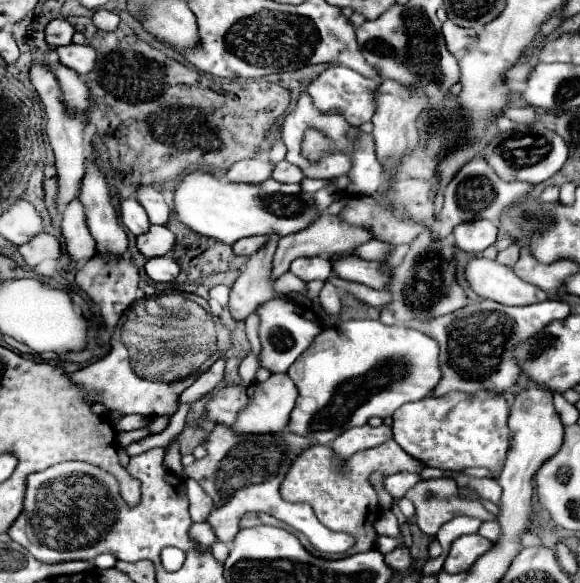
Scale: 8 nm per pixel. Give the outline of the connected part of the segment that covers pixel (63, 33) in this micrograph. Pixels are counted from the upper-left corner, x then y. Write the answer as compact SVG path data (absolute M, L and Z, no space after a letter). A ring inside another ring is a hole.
M56 17L46 25L46 41L50 47L70 45L74 33L76 33L74 27L64 17Z

